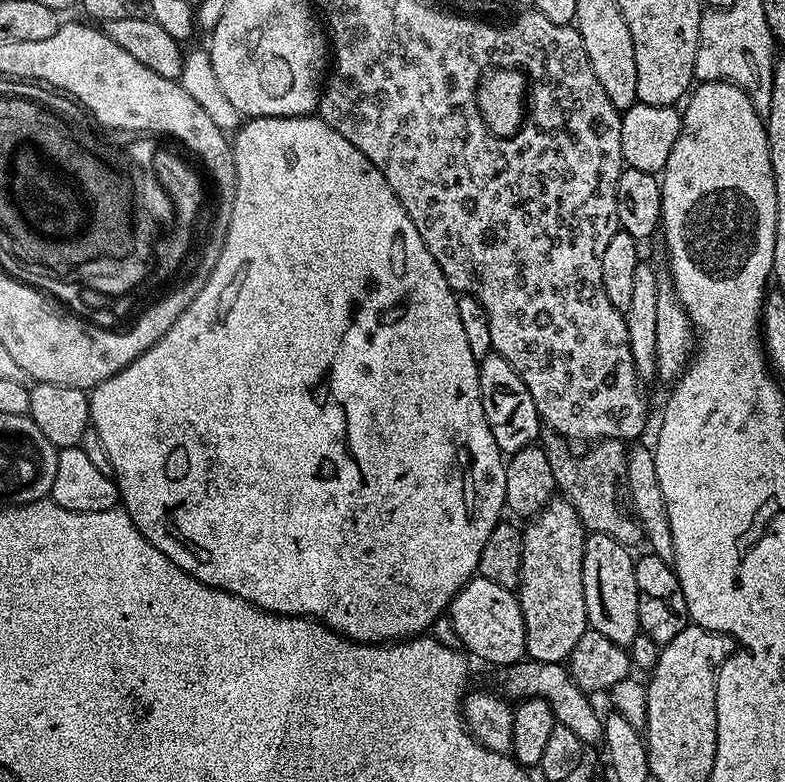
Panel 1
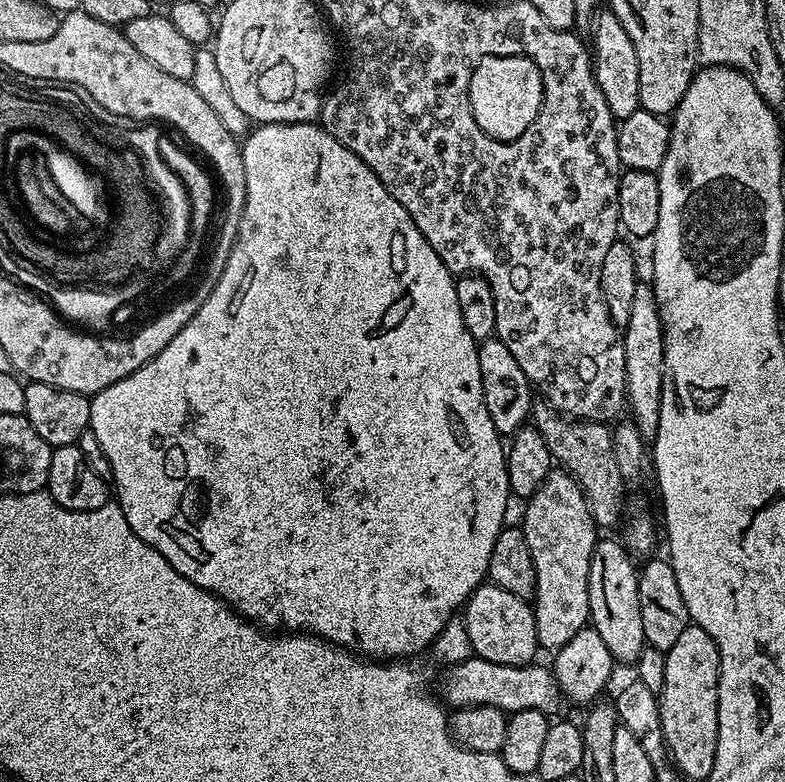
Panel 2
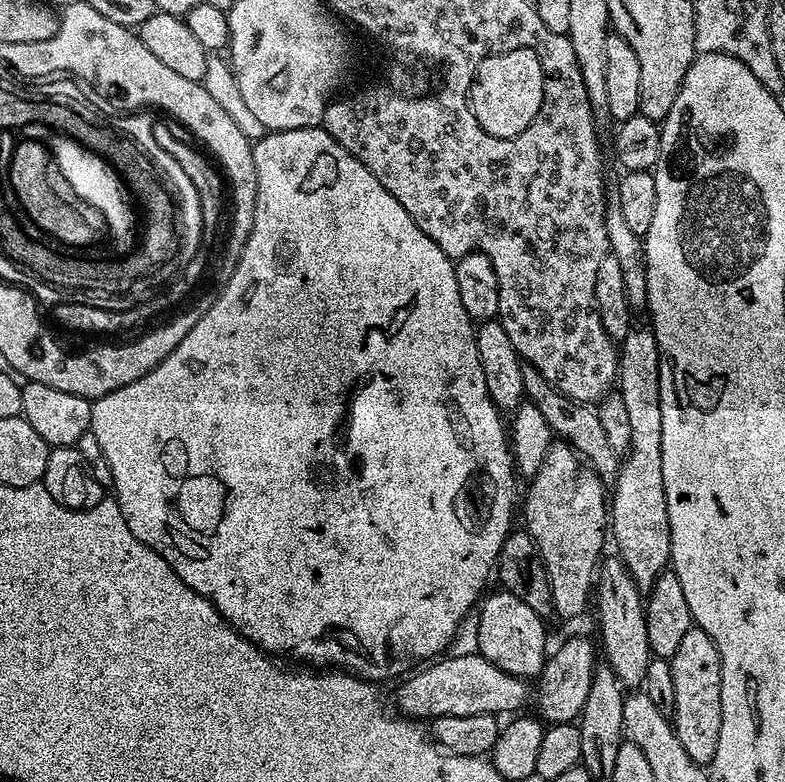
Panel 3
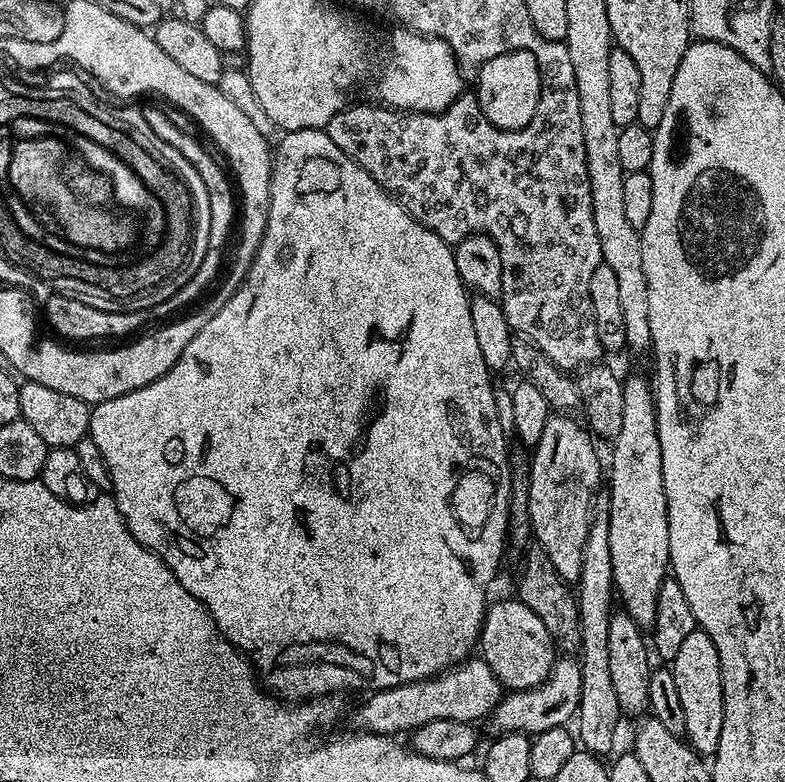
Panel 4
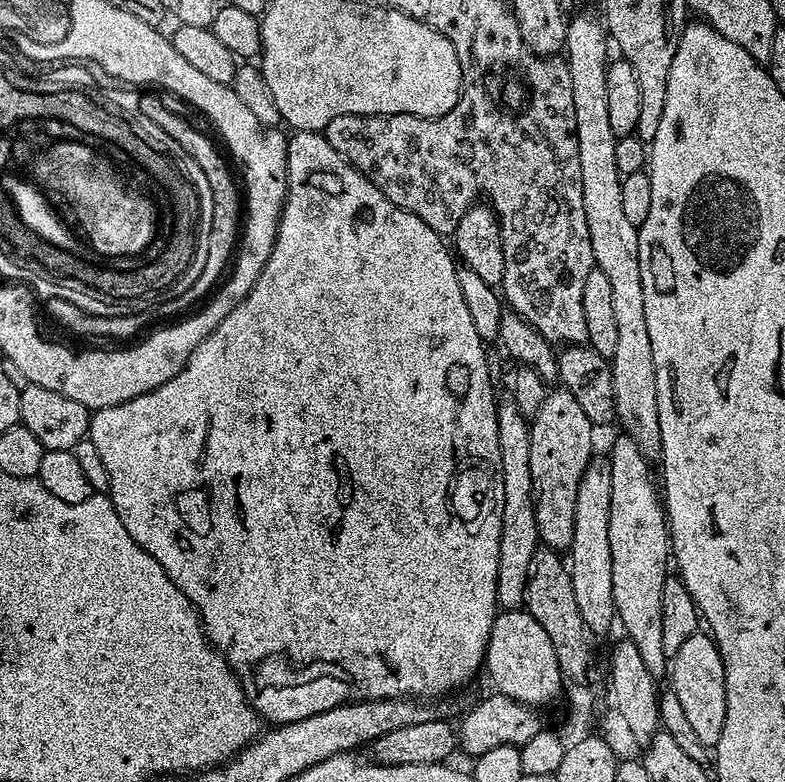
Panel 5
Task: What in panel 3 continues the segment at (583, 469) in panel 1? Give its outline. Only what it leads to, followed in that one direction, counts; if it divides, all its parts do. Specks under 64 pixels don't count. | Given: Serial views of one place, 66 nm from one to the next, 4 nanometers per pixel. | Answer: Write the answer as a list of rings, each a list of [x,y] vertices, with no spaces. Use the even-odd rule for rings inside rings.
[[[522,363],[522,386],[527,401],[538,406],[538,410],[542,410],[542,418],[546,418],[553,437],[559,438],[563,443],[571,446],[582,457],[584,463],[596,472],[597,476],[601,478],[615,477],[618,453],[613,450],[606,434],[603,433],[595,407],[563,396],[557,388],[550,386],[550,382],[546,382],[546,378],[542,374],[538,374],[538,370],[534,370],[534,366],[526,363]]]

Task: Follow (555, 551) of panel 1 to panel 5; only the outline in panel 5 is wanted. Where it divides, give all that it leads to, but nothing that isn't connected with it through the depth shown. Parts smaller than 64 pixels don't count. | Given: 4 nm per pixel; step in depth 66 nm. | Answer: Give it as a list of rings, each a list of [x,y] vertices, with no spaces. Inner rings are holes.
[[[563,386],[553,387],[548,396],[538,406],[538,414],[531,417],[528,433],[530,434],[530,478],[534,482],[534,510],[538,518],[538,534],[540,544],[546,548],[568,550],[574,538],[574,506],[578,506],[578,486],[582,482],[582,474],[594,455],[592,449],[592,432],[594,426],[590,418],[578,406],[574,394],[570,394]]]

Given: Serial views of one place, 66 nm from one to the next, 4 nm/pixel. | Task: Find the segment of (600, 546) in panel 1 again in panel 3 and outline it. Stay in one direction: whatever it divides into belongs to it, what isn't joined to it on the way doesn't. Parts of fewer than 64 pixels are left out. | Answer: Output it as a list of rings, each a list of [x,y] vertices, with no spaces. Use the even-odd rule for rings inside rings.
[[[612,554],[610,558],[601,559],[594,581],[594,608],[600,611],[600,640],[604,643],[602,648],[603,659],[614,670],[617,680],[628,690],[636,690],[643,685],[646,666],[653,660],[652,651],[646,638],[646,618],[644,617],[645,601],[642,599],[641,589],[636,587],[636,583],[630,578],[624,563],[620,557]]]

